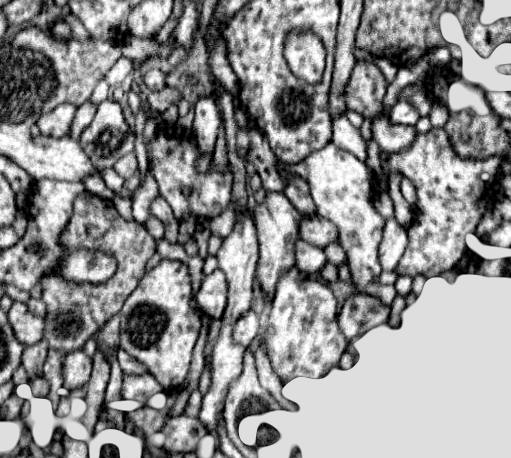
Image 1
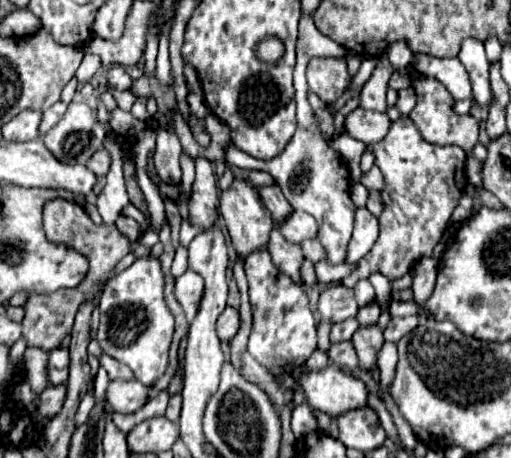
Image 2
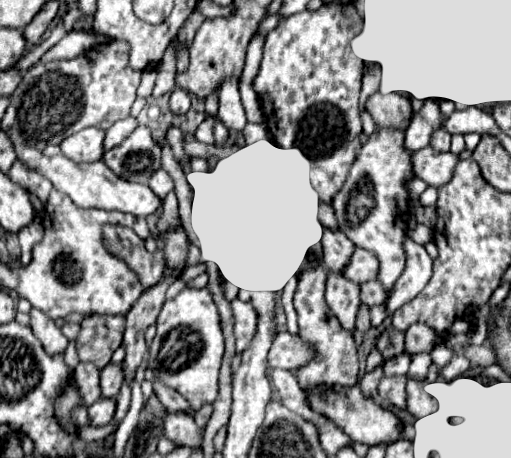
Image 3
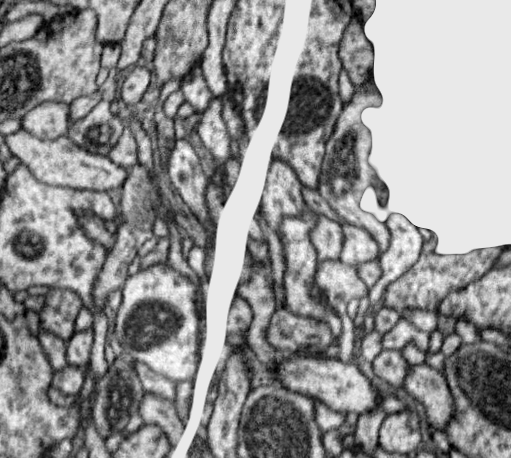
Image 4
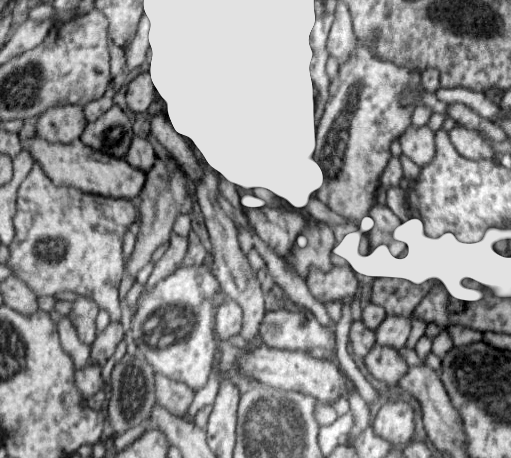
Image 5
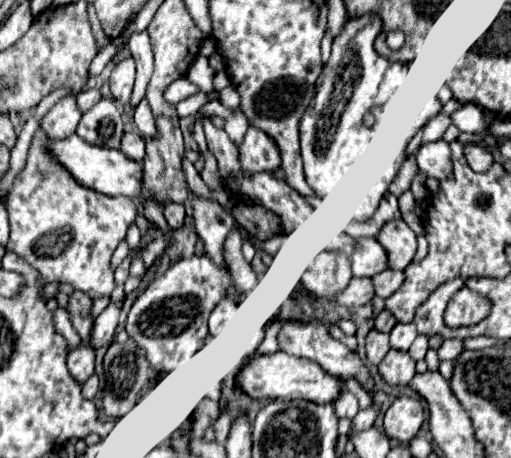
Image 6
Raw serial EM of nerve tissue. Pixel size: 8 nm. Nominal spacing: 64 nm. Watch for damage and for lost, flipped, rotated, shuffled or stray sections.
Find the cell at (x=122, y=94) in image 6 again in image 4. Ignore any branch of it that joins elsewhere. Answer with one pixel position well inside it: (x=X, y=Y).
(x=137, y=84)

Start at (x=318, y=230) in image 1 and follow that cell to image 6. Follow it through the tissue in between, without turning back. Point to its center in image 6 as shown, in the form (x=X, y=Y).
(x=369, y=259)

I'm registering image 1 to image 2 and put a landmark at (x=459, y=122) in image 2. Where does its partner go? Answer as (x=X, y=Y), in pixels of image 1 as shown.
(x=494, y=138)

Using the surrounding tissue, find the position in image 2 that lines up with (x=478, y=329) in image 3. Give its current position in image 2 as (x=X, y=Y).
(x=428, y=286)

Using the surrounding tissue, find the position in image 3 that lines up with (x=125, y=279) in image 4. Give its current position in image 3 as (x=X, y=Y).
(x=163, y=306)

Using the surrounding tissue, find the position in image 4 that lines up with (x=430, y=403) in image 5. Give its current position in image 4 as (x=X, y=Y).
(x=442, y=406)

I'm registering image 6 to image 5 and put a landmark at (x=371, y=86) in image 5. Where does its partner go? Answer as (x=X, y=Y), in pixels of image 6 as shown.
(x=364, y=80)

